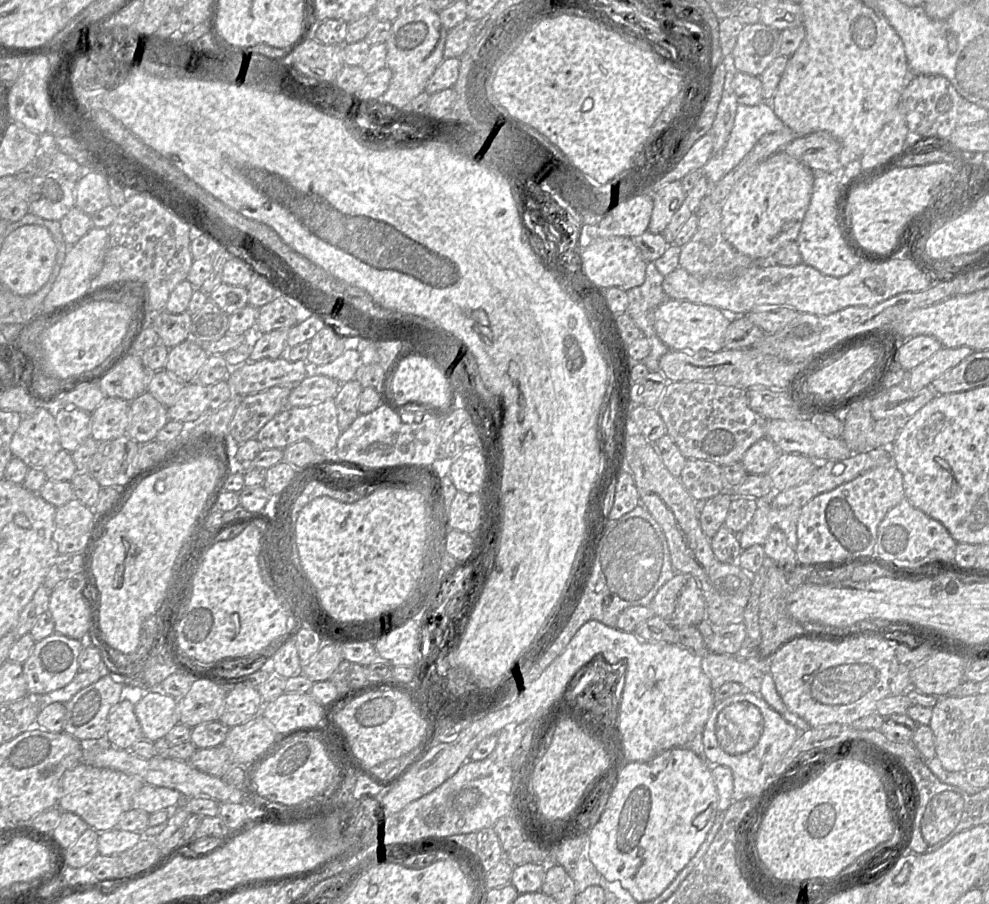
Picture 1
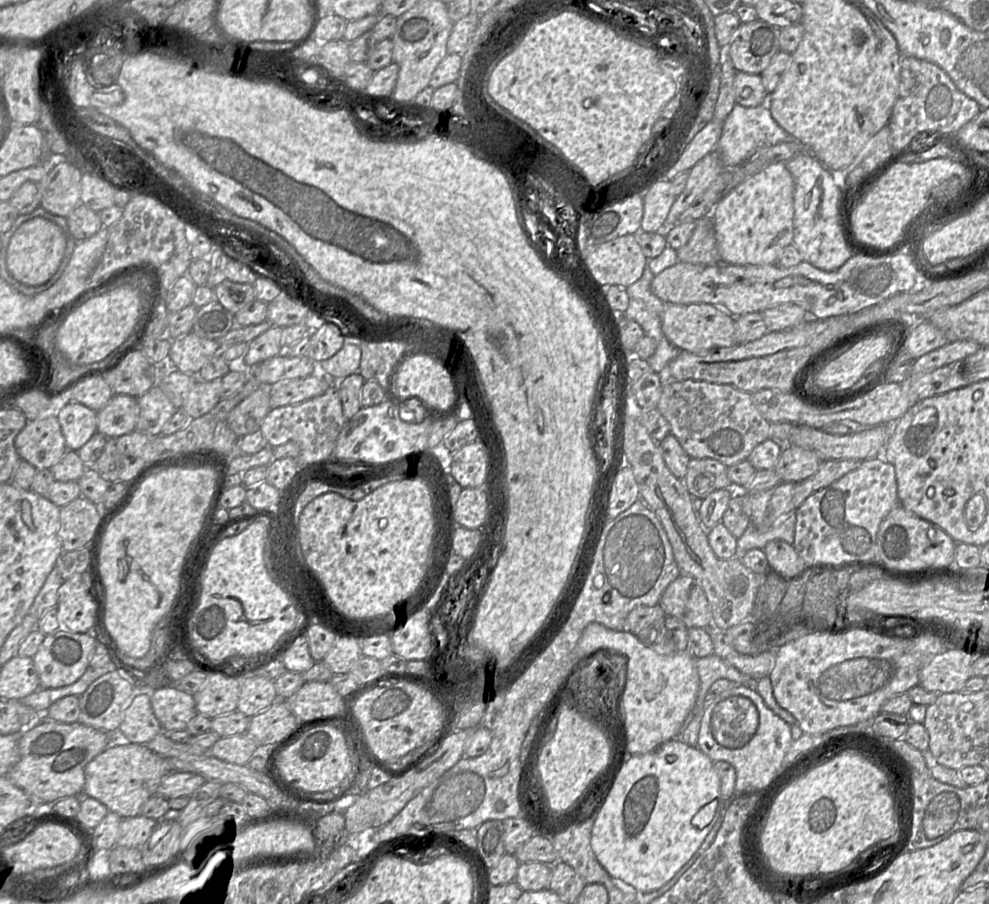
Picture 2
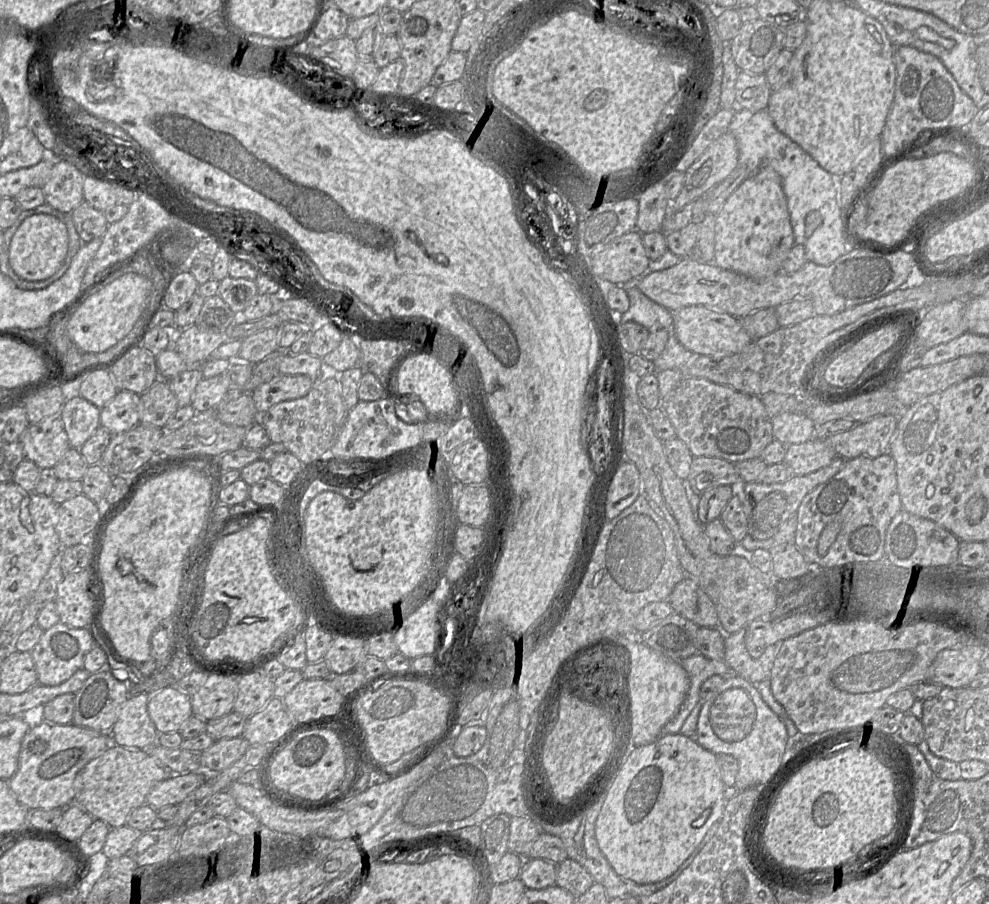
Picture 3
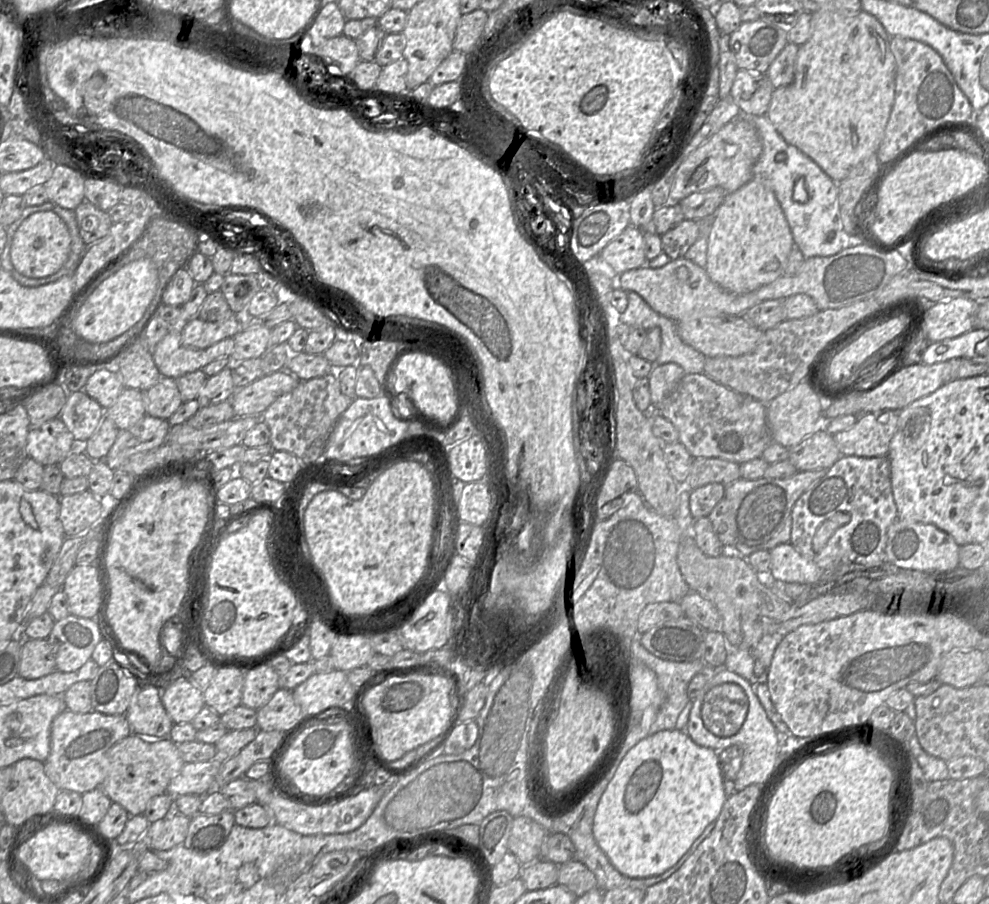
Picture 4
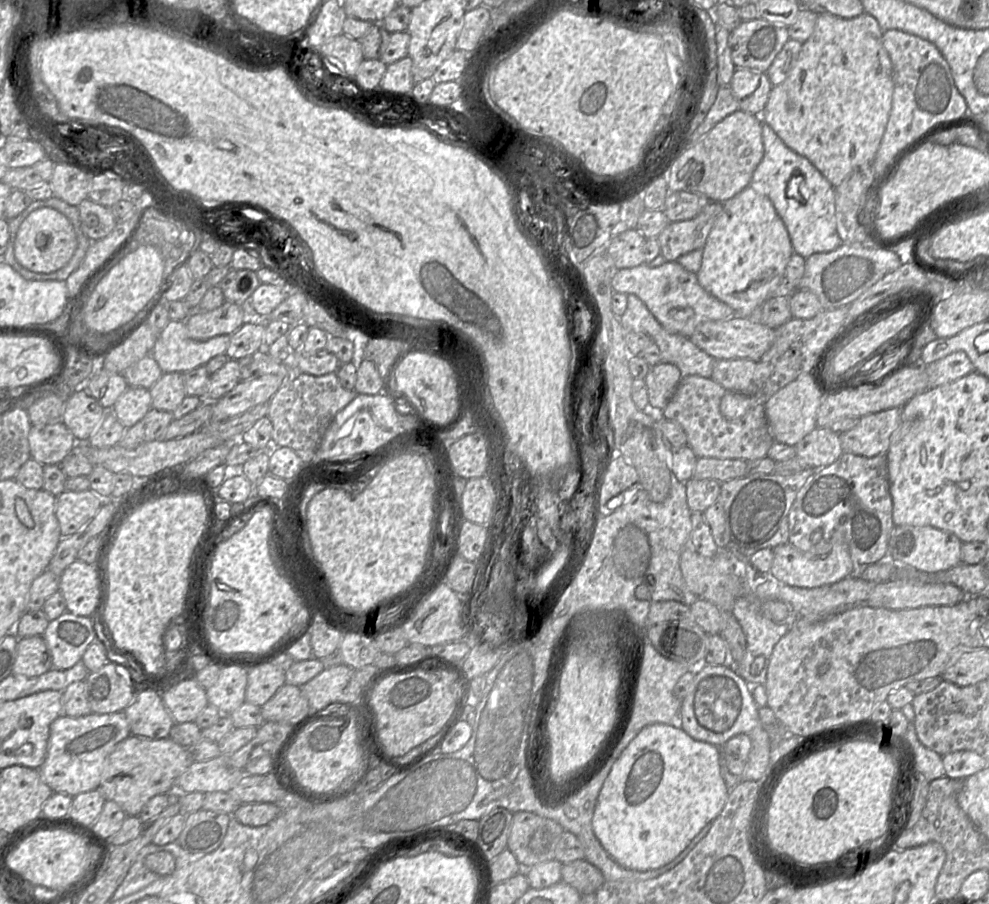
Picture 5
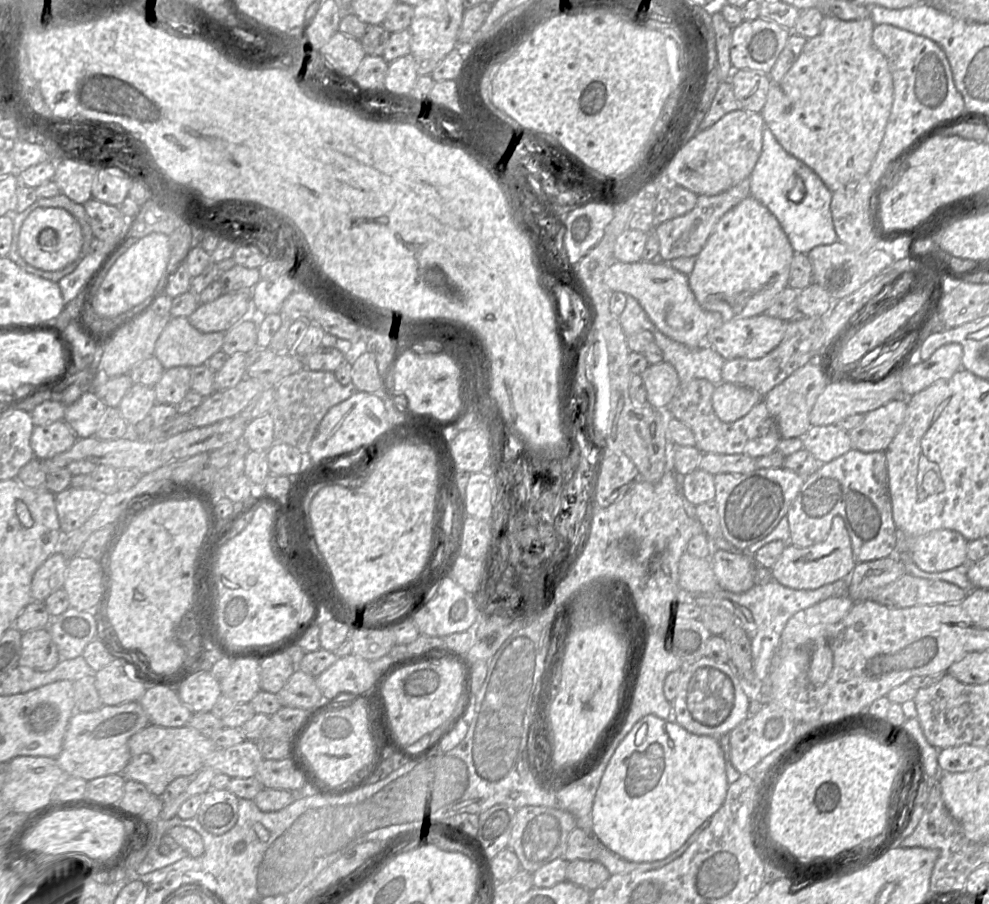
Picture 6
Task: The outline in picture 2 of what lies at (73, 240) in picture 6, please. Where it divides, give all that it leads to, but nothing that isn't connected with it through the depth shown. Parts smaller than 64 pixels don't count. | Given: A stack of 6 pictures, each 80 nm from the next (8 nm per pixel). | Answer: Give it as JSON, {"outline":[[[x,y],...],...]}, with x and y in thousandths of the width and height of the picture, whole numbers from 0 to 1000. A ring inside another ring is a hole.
{"outline":[[[35,240],[25,244],[12,260],[6,280],[6,296],[15,310],[24,315],[42,315],[59,299],[66,277],[64,254],[47,241]]]}

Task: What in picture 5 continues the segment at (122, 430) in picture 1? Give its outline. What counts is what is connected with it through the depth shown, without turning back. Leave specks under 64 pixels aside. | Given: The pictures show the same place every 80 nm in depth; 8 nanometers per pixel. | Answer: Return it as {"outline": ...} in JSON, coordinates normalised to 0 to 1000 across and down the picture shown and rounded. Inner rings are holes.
{"outline":[[[129,428],[118,441],[112,454],[120,467],[127,473],[139,469],[154,451],[152,431],[145,428]]]}

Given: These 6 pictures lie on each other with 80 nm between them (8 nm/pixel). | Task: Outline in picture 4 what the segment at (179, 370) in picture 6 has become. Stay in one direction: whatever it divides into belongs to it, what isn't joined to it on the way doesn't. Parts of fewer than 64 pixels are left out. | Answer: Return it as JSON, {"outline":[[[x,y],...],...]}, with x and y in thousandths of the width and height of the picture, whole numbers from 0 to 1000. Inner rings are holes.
{"outline":[[[175,418],[163,419],[146,435],[148,459],[171,465],[185,446],[178,421]]]}

